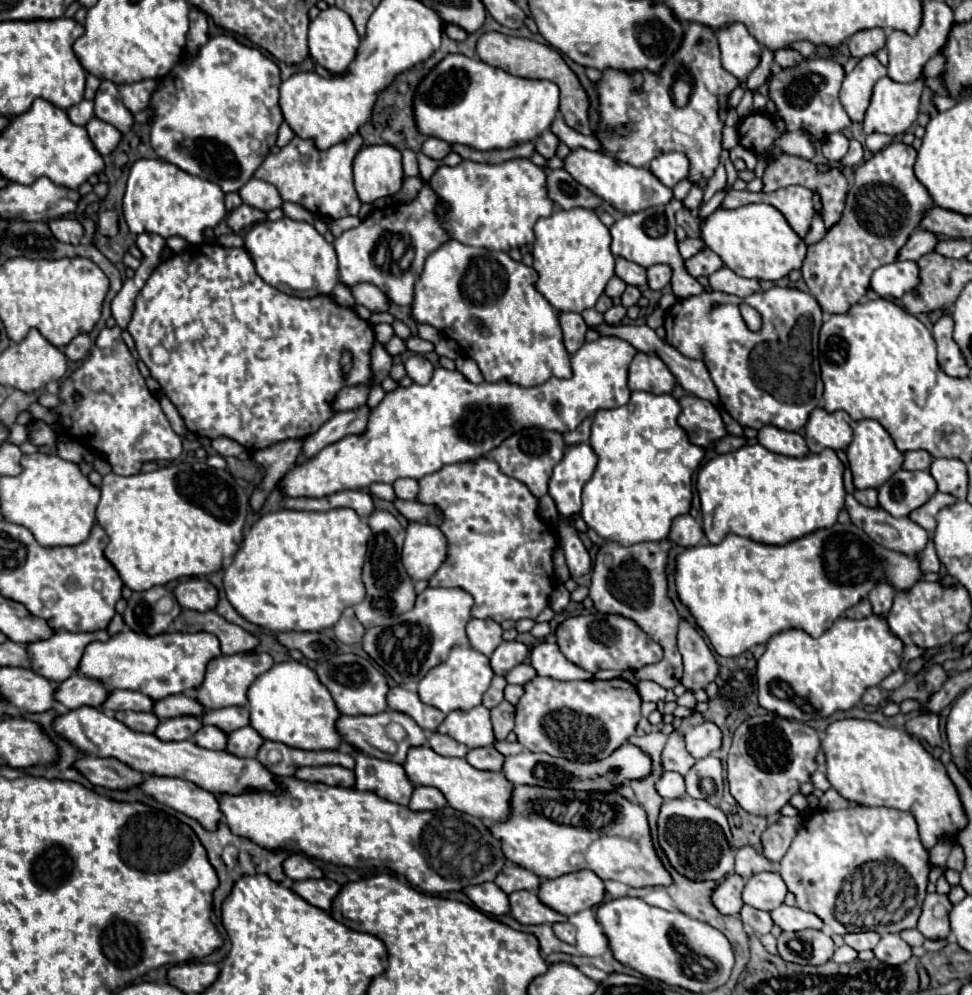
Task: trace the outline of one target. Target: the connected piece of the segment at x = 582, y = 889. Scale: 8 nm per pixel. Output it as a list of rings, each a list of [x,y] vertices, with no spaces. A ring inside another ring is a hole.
[[[573,871],[555,879],[543,879],[537,889],[539,901],[565,917],[599,905],[603,895],[603,881],[593,871]]]

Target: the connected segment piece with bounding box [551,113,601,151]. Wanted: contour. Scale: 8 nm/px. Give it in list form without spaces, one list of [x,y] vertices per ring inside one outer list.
[[[559,113],[557,117],[555,117],[555,121],[553,121],[553,125],[551,125],[551,131],[559,137],[559,141],[561,143],[565,143],[569,149],[579,149],[579,147],[583,147],[583,149],[591,149],[591,151],[597,151],[601,145],[599,145],[599,141],[591,135],[581,135],[581,133],[577,133],[575,129],[571,129],[567,123],[565,123],[565,119],[563,119],[563,115]]]

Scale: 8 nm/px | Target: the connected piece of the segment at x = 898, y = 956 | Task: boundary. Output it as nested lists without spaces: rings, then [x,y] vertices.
[[[883,935],[873,953],[887,965],[901,965],[911,957],[911,947],[899,935]]]

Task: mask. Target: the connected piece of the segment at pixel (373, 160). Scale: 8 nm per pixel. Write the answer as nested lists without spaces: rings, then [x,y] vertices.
[[[391,145],[361,147],[353,161],[353,177],[361,203],[395,195],[403,183],[401,153]]]

